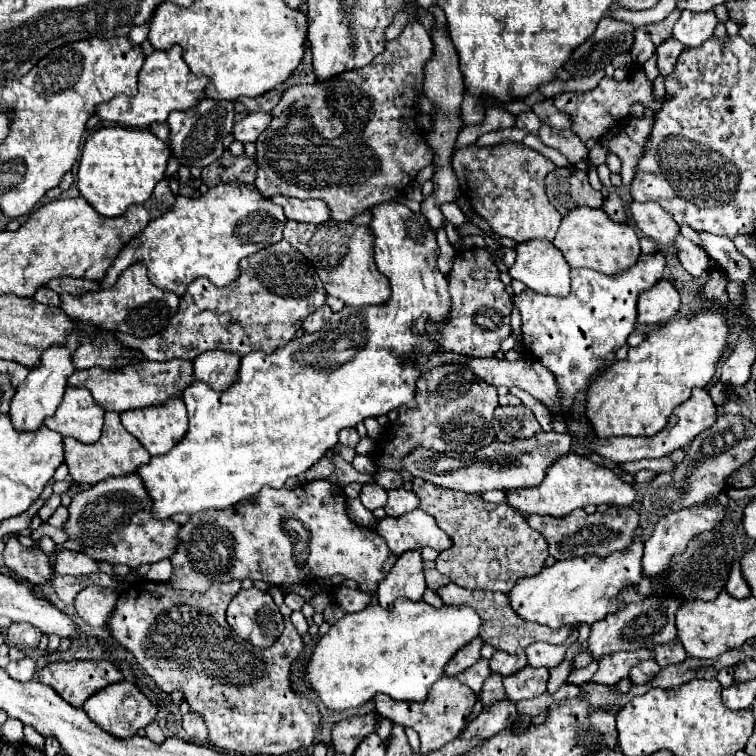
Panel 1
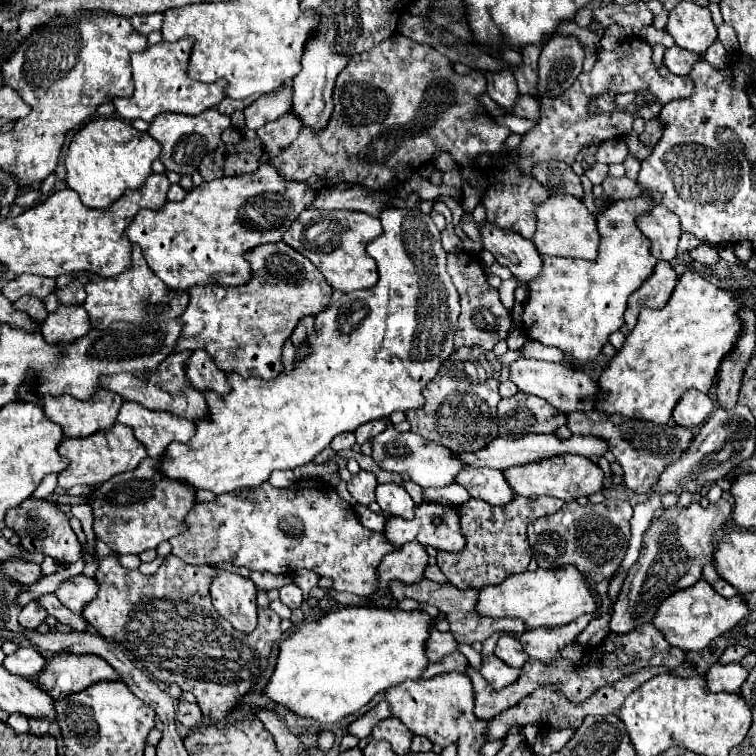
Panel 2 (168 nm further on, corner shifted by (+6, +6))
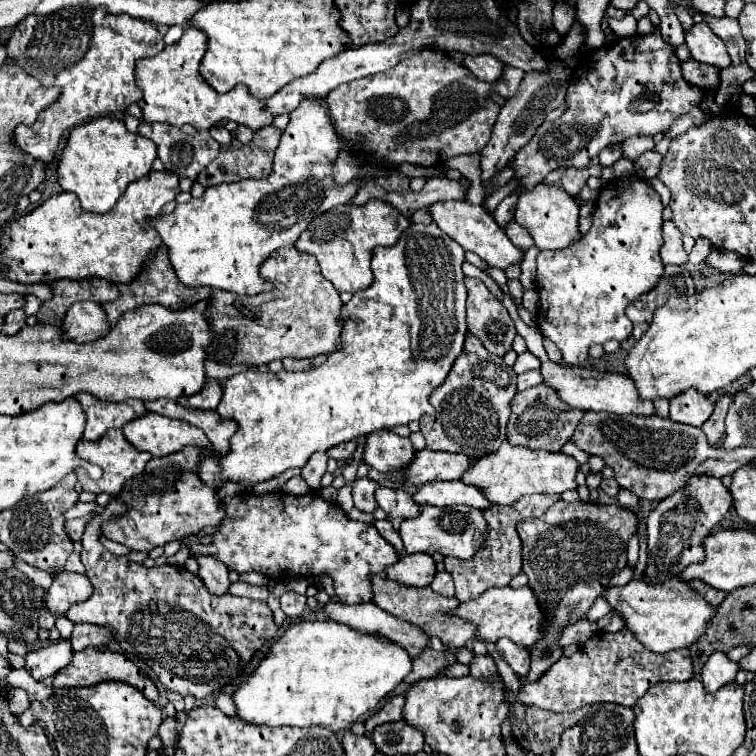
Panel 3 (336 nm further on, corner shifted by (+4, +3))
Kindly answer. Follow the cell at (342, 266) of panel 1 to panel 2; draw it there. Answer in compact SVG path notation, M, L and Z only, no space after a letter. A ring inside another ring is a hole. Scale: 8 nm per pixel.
M304 210L296 222L284 232L284 242L306 256L340 292L370 290L378 282L376 262L366 254L366 244L382 234L380 220L354 210Z

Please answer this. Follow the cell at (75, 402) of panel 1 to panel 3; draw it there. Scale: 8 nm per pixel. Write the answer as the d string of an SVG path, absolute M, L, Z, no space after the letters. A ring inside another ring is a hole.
M78 393L76 399L82 403L86 413L84 439L96 441L108 429L122 429L126 423L148 413L142 401L104 402L90 393Z

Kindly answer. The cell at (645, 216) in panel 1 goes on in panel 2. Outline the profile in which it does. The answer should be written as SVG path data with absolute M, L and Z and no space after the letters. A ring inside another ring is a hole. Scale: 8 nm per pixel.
M662 204L652 206L652 210L646 214L640 214L636 218L638 230L652 240L652 256L656 260L672 260L678 250L678 238L680 238L680 222L678 216L670 210L666 210Z

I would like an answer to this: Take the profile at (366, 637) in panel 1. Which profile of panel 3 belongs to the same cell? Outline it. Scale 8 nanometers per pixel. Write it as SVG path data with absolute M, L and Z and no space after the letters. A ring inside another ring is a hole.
M300 621L292 627L288 627L284 631L282 637L278 637L266 657L258 663L258 667L246 677L244 683L238 685L238 689L234 691L232 699L236 705L236 717L240 717L242 721L250 723L250 725L268 725L268 727L312 727L312 725L324 725L328 729L332 729L334 733L350 729L352 723L356 723L358 719L362 719L368 711L374 711L376 705L412 671L412 659L408 657L408 653L404 653L404 649L400 649L398 645L388 645L388 641L380 641L378 637L362 637L362 633L356 633L354 629L348 629L346 625L336 625L334 621Z

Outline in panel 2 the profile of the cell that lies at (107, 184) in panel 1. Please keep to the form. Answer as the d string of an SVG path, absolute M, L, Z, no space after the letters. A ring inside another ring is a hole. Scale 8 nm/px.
M96 118L84 124L70 142L64 160L66 182L78 192L84 206L104 210L126 190L138 190L144 186L160 150L162 146L148 132L138 132L130 122L118 118Z

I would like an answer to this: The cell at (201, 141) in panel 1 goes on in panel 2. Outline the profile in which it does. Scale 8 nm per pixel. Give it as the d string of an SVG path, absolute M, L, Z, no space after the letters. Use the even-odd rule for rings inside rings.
M216 108L204 110L198 116L162 112L152 120L152 124L148 128L148 134L162 144L160 162L166 166L166 170L172 170L172 172L178 172L178 174L192 174L194 170L198 170L202 158L218 148L220 134L226 128L230 128L230 124L232 124L230 116L218 112Z

